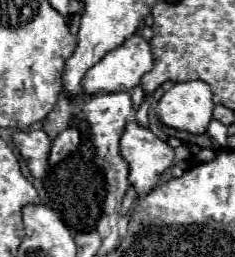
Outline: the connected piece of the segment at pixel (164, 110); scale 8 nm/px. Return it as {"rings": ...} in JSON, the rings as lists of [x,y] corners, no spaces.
{"rings":[[[205,81],[175,83],[157,101],[155,111],[167,127],[205,133],[213,115],[211,89]]]}

